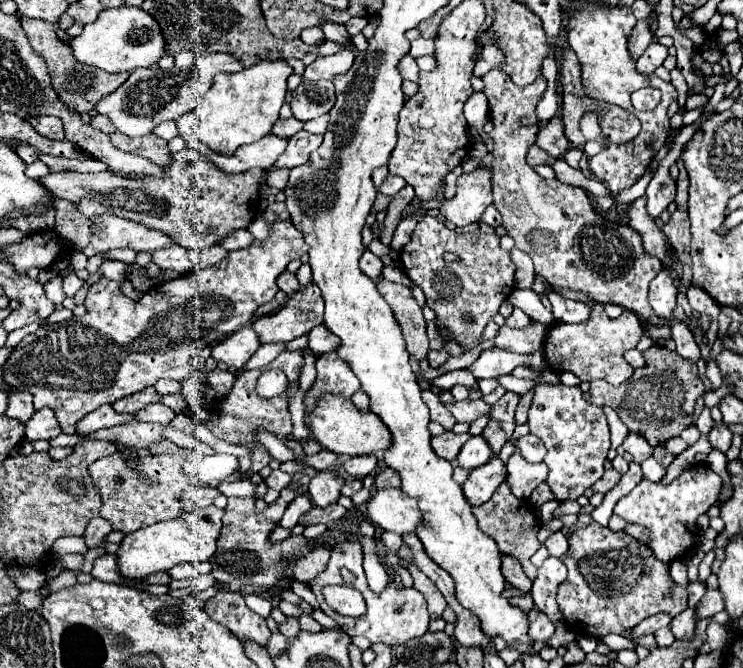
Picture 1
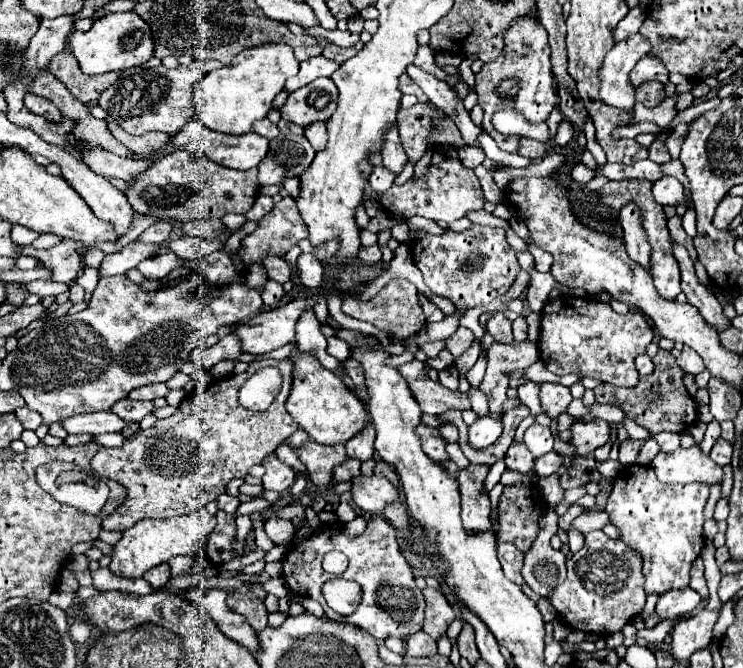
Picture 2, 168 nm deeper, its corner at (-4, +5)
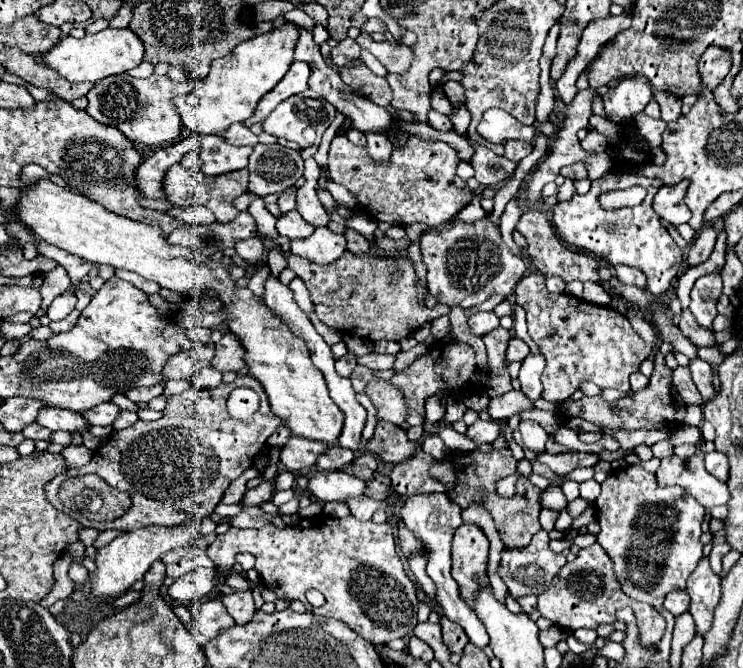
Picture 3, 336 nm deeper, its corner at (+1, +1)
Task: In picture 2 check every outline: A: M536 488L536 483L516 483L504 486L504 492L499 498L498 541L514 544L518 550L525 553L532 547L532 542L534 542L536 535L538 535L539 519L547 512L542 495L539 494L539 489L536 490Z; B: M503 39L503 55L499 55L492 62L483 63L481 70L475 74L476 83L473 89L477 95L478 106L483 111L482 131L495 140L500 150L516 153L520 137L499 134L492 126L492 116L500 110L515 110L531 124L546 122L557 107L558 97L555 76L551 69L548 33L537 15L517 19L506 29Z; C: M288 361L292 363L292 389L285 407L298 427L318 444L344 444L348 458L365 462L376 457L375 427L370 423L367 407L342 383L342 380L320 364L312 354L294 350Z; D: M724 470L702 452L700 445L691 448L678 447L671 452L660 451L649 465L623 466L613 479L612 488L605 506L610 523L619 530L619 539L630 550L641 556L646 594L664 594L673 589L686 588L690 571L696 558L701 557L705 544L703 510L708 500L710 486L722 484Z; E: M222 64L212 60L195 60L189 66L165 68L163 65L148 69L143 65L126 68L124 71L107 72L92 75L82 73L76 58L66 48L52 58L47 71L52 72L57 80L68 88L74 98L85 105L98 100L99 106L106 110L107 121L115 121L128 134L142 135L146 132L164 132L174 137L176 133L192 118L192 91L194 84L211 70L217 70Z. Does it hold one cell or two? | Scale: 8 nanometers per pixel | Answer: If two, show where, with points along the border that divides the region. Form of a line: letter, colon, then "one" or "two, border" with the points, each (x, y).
A: one
B: one
C: two, border (369, 423), (366, 423), (344, 444)
D: two, border (649, 464), (655, 475), (666, 483), (699, 482), (705, 483), (709, 487)
E: two, border (119, 73), (115, 82), (106, 87), (99, 94), (98, 99)

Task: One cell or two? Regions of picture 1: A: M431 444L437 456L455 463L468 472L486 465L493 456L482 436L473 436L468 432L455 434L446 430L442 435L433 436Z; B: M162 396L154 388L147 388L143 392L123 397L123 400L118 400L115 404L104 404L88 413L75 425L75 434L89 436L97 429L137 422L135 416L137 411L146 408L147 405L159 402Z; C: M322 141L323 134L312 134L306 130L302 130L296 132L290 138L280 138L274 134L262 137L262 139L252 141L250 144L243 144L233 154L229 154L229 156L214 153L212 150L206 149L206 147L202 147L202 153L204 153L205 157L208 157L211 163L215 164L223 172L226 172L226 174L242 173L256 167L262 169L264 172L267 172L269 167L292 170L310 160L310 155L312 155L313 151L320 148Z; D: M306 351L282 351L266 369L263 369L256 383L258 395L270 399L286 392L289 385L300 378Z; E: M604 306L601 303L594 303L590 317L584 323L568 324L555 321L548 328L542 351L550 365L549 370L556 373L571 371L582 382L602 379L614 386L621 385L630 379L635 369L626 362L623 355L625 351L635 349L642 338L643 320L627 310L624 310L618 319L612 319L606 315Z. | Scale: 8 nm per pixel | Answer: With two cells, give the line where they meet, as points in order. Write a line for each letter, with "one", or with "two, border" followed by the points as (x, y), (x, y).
A: two, border (473, 436), (461, 447), (454, 460), (455, 462)
B: two, border (112, 404), (111, 406), (118, 413), (134, 414)
C: two, border (288, 138), (287, 144), (275, 160), (274, 166)
D: two, border (266, 369), (269, 367), (281, 369), (287, 377), (289, 384)
E: one

